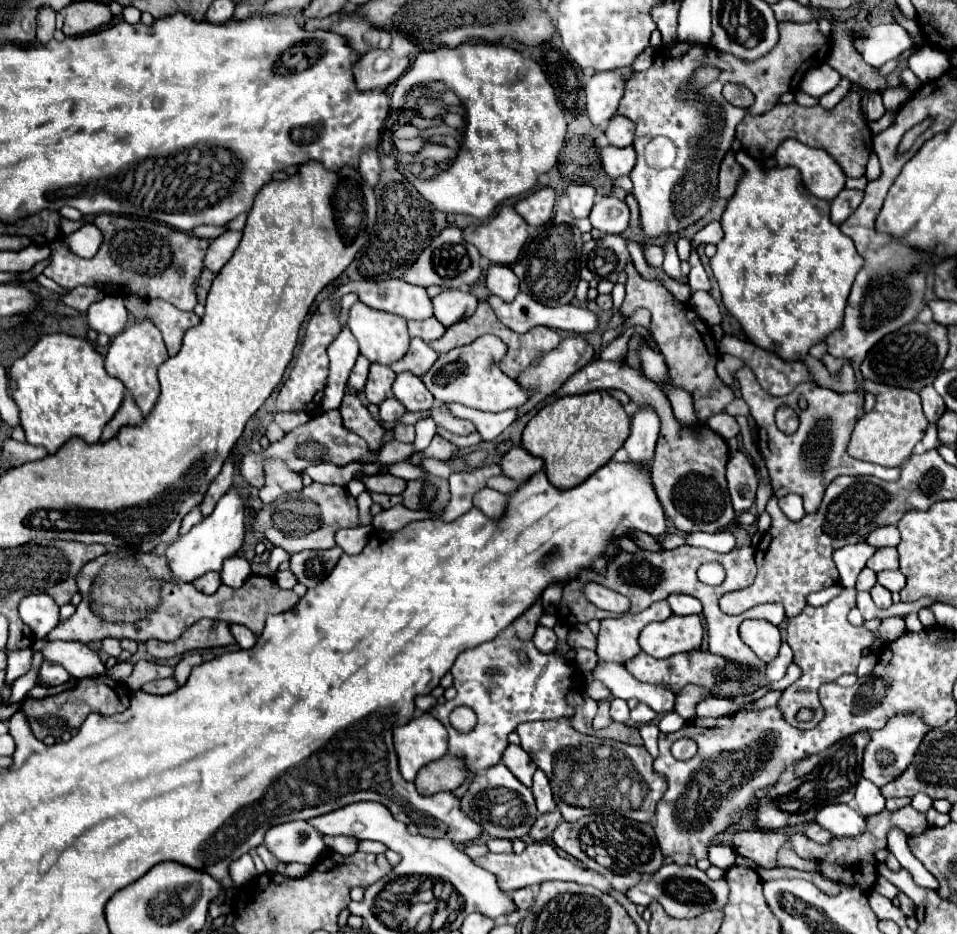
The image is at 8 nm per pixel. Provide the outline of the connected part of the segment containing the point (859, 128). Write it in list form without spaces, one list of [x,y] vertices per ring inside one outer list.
[[[848,92],[832,110],[824,110],[820,104],[812,108],[804,108],[796,102],[776,104],[766,114],[744,116],[744,120],[736,128],[736,136],[740,138],[742,148],[760,160],[764,160],[766,156],[772,156],[782,140],[786,138],[800,140],[808,146],[826,150],[832,158],[838,160],[846,176],[860,178],[866,172],[866,162],[872,152],[872,132],[862,114],[860,102],[862,102],[862,92]]]

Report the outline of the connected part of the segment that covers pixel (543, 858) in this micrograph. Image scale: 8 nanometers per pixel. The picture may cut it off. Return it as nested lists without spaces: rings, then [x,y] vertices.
[[[530,842],[524,848],[522,854],[514,854],[514,852],[508,852],[508,854],[492,854],[492,852],[488,852],[482,858],[474,858],[474,864],[478,864],[478,866],[486,868],[488,872],[492,872],[496,876],[498,888],[502,892],[514,892],[514,890],[524,888],[524,886],[530,886],[530,884],[542,884],[546,880],[564,880],[564,882],[592,884],[594,888],[602,890],[602,892],[610,892],[612,890],[610,882],[604,880],[598,872],[580,868],[574,862],[558,856],[558,852],[550,844],[546,844],[546,842]]]

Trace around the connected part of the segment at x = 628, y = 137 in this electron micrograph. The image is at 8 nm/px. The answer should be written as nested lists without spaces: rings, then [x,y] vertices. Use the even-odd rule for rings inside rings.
[[[614,116],[610,122],[608,122],[608,128],[606,128],[606,136],[608,136],[608,142],[612,146],[630,146],[632,140],[634,140],[634,130],[636,130],[636,124],[624,116]]]

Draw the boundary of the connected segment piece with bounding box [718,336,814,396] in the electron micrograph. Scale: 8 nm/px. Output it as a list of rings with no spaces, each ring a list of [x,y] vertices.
[[[724,336],[718,344],[722,354],[732,354],[750,366],[760,382],[760,386],[772,396],[790,394],[800,382],[814,382],[808,368],[798,360],[782,360],[778,354],[764,352],[750,342],[736,336]]]

